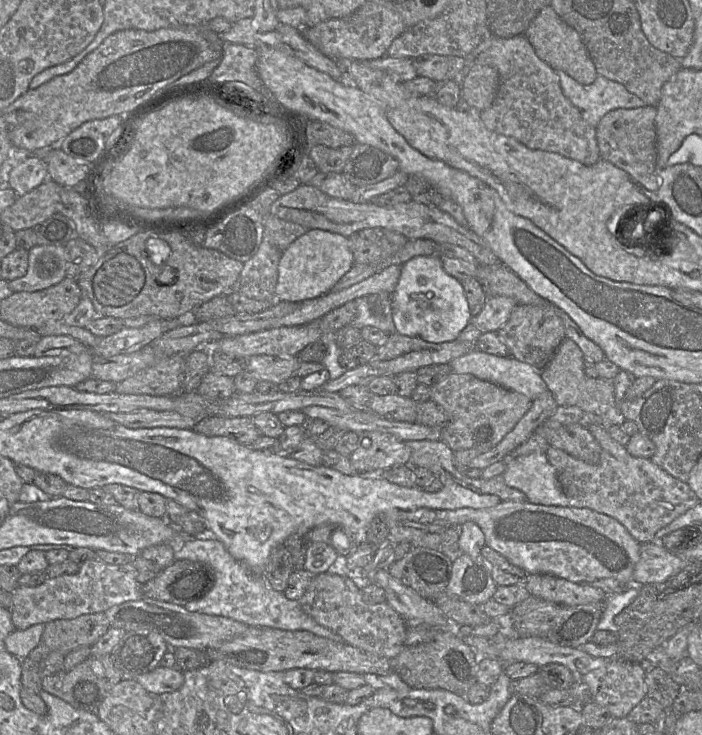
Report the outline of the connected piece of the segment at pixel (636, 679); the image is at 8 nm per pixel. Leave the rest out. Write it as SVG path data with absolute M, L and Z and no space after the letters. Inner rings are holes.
M614 659L606 666L581 676L580 681L589 686L593 702L605 707L614 718L625 718L646 697L645 674L645 664Z

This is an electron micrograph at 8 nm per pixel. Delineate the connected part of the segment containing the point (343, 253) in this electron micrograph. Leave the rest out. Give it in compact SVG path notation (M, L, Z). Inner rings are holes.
M309 229L283 251L278 265L275 299L302 302L327 294L353 266L349 237L321 230Z

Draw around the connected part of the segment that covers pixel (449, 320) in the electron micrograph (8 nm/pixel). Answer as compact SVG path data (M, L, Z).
M417 256L401 266L400 277L392 293L392 319L396 333L404 336L419 337L432 343L454 341L468 325L472 317L460 281L444 271L440 256Z

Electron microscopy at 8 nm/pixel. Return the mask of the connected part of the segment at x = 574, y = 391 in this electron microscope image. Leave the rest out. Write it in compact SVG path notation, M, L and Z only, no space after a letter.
M565 338L541 371L541 376L559 406L577 406L586 414L609 418L610 413L618 406L613 381L588 377L584 372L584 360L579 346L573 340Z

